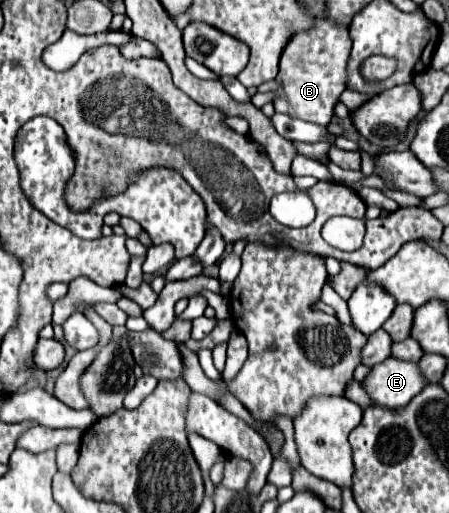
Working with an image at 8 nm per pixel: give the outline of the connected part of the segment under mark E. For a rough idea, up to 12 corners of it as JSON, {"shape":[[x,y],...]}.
{"shape":[[395,357],[363,383],[389,409],[407,405],[427,385],[417,363]]}

